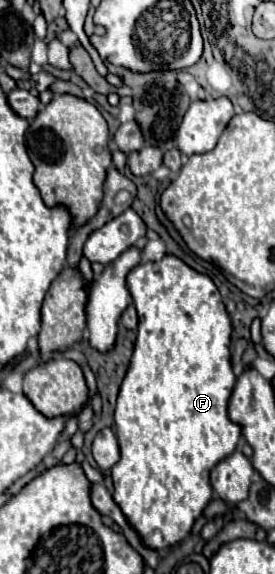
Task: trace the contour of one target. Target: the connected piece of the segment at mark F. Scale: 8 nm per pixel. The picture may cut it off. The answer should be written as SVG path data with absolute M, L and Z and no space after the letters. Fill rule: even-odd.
M165 255L161 261L149 261L149 263L137 265L127 275L127 287L131 291L131 297L133 297L133 303L135 303L135 309L139 315L139 325L137 325L137 341L135 341L135 349L131 355L131 363L129 363L123 383L121 383L117 407L115 407L115 425L117 425L117 439L121 445L121 459L111 467L111 477L113 477L113 485L115 485L113 497L115 497L115 503L121 507L121 511L125 513L125 517L129 519L129 523L141 535L143 543L151 549L165 551L171 545L183 541L191 533L195 519L203 513L203 509L207 507L211 493L213 493L211 483L209 483L211 467L215 467L215 463L219 463L223 457L227 457L235 451L239 435L241 435L241 427L237 423L233 423L227 413L227 403L229 403L229 397L231 397L231 391L235 385L235 375L233 375L233 365L231 365L231 331L233 331L233 327L231 327L231 317L225 309L225 303L221 299L217 285L207 275L191 269L185 261L181 261L175 255Z

